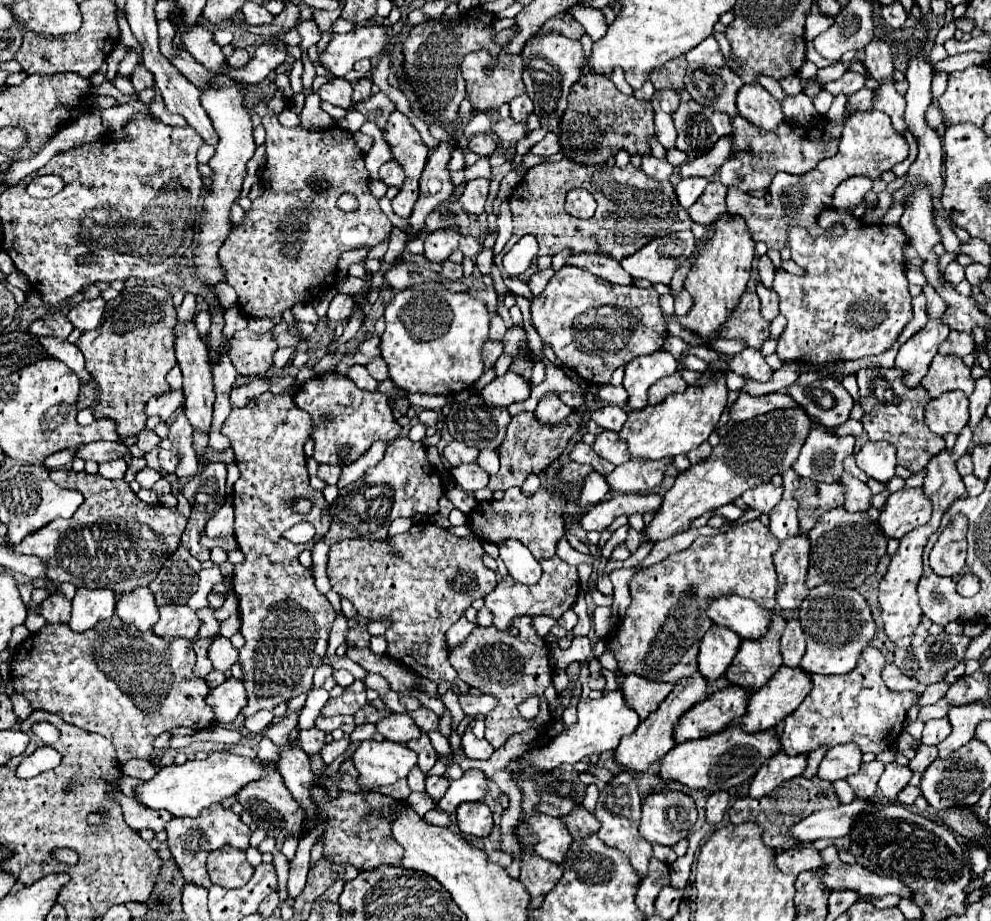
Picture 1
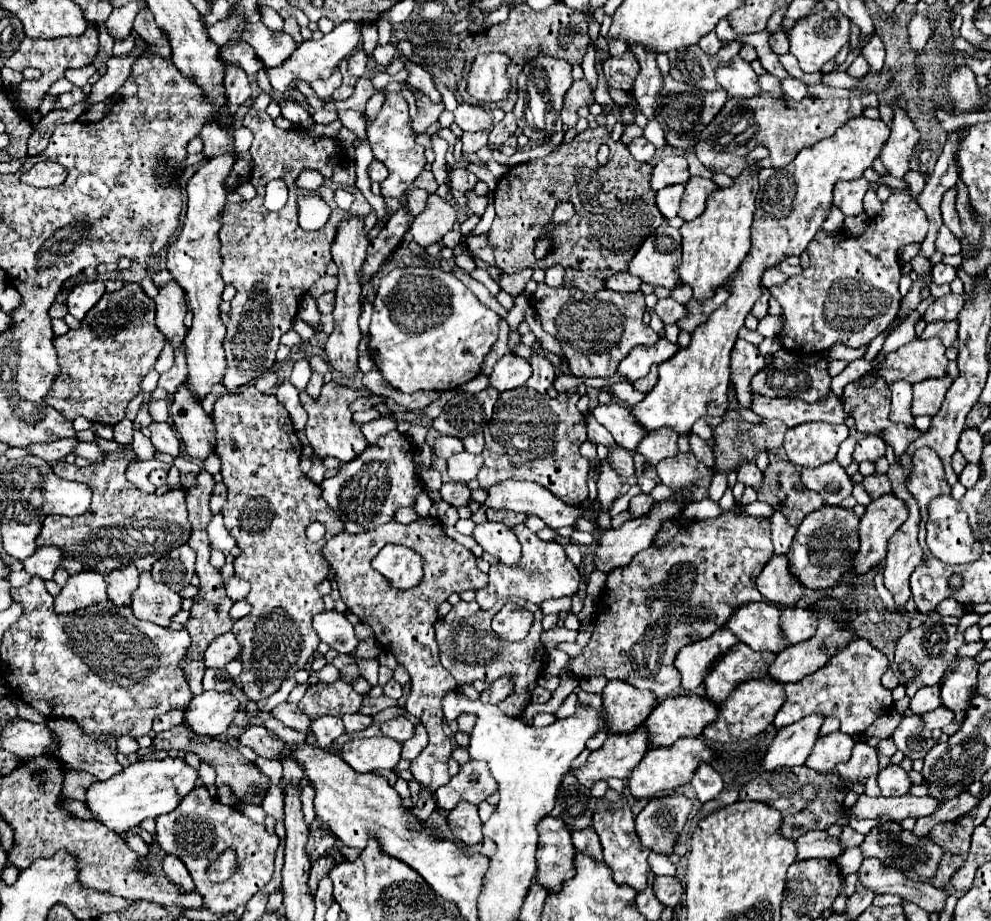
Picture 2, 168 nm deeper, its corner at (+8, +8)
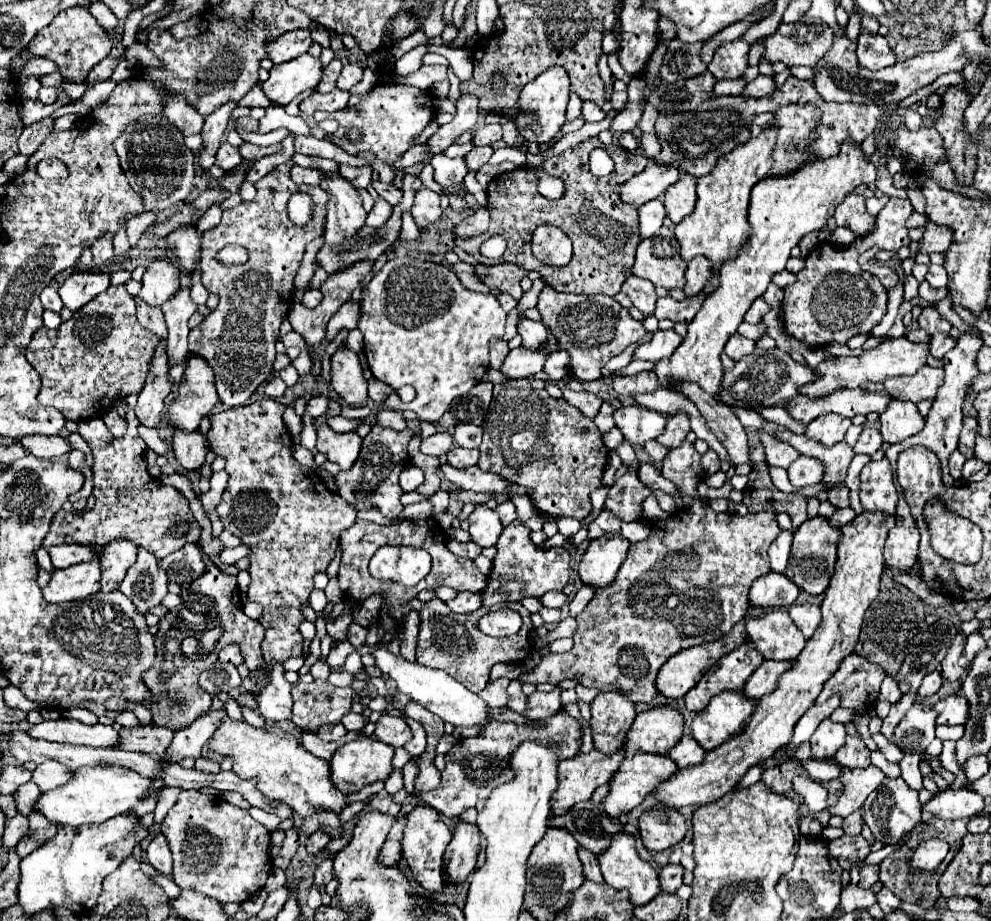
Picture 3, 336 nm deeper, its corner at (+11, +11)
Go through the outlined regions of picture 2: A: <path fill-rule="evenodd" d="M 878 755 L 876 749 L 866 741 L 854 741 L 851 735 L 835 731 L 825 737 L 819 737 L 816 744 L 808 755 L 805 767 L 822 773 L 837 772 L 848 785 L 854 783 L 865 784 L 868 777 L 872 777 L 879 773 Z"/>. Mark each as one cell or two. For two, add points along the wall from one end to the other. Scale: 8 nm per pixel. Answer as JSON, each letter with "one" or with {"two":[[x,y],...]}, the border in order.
{"A":{"two":[[857,741],[853,745],[850,756],[841,762],[834,769],[835,771]]}}

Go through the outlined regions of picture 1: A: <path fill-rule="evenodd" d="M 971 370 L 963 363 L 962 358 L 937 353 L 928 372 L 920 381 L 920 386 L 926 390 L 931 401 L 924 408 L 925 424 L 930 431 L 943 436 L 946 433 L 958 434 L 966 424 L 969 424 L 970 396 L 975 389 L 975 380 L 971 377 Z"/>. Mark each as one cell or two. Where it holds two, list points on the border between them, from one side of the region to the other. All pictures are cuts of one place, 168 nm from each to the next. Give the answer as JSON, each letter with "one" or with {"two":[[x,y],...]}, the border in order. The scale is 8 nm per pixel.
{"A":{"two":[[967,396],[961,390],[952,389],[931,398]]}}

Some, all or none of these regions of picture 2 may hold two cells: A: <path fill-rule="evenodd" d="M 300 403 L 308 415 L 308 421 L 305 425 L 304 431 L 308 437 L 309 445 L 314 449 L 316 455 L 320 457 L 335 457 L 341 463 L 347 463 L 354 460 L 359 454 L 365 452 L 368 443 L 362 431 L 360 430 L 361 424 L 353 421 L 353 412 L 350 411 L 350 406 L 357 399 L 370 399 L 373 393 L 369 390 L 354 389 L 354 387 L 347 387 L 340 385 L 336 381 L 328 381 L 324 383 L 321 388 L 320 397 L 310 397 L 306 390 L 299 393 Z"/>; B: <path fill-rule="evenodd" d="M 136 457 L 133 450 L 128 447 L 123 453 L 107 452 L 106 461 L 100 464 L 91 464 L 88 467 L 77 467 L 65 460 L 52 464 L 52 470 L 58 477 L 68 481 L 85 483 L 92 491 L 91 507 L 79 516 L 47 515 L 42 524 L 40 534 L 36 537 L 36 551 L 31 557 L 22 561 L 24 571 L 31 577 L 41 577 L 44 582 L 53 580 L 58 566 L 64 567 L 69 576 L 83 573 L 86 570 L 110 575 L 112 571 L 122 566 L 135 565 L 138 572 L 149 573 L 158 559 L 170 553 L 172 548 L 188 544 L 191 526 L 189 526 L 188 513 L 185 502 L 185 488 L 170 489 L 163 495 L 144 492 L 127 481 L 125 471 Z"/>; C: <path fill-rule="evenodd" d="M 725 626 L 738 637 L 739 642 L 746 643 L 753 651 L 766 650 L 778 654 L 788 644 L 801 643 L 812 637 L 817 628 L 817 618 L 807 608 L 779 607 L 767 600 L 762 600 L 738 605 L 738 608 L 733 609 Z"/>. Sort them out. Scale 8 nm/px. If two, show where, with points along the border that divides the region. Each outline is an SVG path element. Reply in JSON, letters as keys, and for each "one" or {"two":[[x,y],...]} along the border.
{"A":"one","B":{"two":[[37,548],[48,545],[56,546],[61,551],[60,565]]},"C":{"two":[[781,607],[779,629],[781,635],[789,643]]}}

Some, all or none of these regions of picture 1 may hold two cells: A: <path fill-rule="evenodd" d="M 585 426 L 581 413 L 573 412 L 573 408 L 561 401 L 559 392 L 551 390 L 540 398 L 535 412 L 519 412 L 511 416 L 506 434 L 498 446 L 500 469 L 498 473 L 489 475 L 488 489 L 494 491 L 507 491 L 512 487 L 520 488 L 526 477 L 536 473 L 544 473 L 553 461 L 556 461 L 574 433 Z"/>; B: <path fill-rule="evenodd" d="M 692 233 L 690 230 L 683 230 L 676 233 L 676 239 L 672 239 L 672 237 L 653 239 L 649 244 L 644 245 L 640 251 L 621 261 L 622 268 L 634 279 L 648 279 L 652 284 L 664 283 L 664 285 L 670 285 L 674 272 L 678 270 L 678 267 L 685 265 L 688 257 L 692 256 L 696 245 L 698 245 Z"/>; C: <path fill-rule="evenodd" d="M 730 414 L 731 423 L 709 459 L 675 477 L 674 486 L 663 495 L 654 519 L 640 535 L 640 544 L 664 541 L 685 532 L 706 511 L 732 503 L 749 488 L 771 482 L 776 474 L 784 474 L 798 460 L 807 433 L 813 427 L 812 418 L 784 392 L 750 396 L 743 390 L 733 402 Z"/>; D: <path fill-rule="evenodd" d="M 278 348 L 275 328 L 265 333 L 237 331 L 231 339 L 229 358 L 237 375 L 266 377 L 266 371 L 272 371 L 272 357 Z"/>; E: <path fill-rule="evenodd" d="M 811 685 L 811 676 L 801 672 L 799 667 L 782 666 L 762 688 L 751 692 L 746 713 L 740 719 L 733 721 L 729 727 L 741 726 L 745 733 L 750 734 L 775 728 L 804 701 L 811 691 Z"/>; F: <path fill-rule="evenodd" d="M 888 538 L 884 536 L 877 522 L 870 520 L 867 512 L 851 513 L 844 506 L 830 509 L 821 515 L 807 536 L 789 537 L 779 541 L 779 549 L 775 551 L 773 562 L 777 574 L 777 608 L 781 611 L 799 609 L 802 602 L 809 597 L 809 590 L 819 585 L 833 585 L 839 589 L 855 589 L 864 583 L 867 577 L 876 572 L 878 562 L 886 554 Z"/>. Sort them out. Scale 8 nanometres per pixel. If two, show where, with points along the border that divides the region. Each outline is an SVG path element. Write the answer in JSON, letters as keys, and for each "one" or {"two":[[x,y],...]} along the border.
{"A":{"two":[[535,412],[534,415],[547,424],[553,424],[570,412],[573,412]]},"B":"one","C":{"two":[[799,406],[796,408],[769,410],[761,415],[731,423]]},"D":"one","E":"one","F":{"two":[[807,535],[809,554],[805,584],[808,590]]}}

